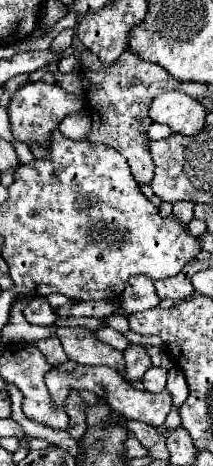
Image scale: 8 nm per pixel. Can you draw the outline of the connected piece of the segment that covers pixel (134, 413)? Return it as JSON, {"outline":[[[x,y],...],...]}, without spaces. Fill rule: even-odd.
{"outline":[[[69,360],[69,362],[61,364],[59,368],[51,368],[45,374],[45,384],[49,388],[53,406],[57,410],[65,408],[67,396],[69,396],[71,390],[89,390],[89,392],[97,394],[99,398],[103,398],[121,416],[145,422],[145,424],[155,426],[155,428],[163,426],[163,422],[165,422],[165,418],[171,410],[171,398],[169,398],[167,392],[151,394],[151,392],[145,392],[145,390],[135,390],[123,378],[119,378],[119,374],[115,370],[109,370],[105,366],[81,366],[81,364],[75,364],[75,362]]]}

